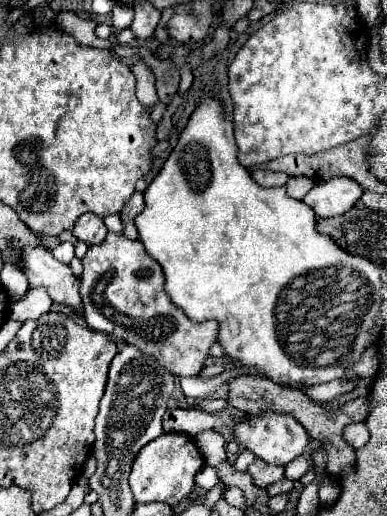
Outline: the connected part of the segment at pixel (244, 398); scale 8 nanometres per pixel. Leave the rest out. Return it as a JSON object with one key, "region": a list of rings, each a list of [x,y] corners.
{"region":[[[241,375],[229,381],[229,397],[227,397],[229,405],[247,413],[247,415],[257,415],[261,417],[261,413],[271,411],[271,413],[285,413],[291,415],[297,423],[301,423],[307,433],[315,439],[319,439],[325,449],[327,449],[327,473],[331,477],[345,477],[347,473],[351,473],[353,465],[357,463],[357,453],[355,449],[345,441],[343,437],[343,429],[351,423],[361,423],[367,419],[369,409],[371,409],[371,397],[357,397],[349,403],[345,403],[341,409],[337,409],[335,413],[323,409],[317,403],[311,403],[309,397],[305,393],[301,393],[299,389],[293,387],[281,387],[277,383],[273,383],[271,379],[265,377],[255,377],[255,375]]]}

